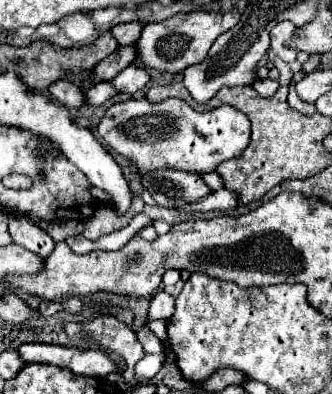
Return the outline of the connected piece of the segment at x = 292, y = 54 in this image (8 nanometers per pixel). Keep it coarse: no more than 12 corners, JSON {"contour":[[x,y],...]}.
{"contour":[[281,21],[271,31],[271,49],[283,61],[295,61],[289,47],[295,33],[291,21]]}

